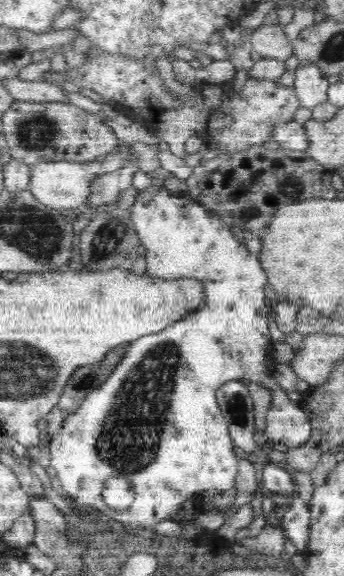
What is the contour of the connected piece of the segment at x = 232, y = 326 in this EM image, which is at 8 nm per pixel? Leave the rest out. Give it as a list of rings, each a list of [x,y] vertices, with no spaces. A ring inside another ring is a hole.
[[[149,185],[141,188],[136,192],[136,201],[131,207],[131,221],[134,224],[134,229],[140,243],[146,247],[145,259],[147,261],[147,270],[145,273],[158,278],[164,279],[180,279],[194,278],[202,282],[203,287],[208,287],[208,299],[212,299],[212,307],[208,307],[208,311],[204,311],[204,315],[196,315],[196,319],[184,319],[184,323],[180,323],[180,327],[172,327],[172,331],[164,331],[160,334],[151,334],[136,342],[128,345],[124,357],[120,363],[114,368],[114,373],[100,384],[100,387],[92,388],[88,395],[82,400],[82,403],[76,408],[75,412],[64,415],[62,428],[49,443],[50,466],[56,471],[56,476],[62,489],[68,493],[68,498],[71,497],[78,504],[89,505],[96,510],[99,510],[104,515],[116,519],[118,523],[124,525],[132,525],[132,527],[152,527],[158,525],[162,521],[168,521],[172,515],[176,515],[176,511],[180,509],[180,505],[184,501],[192,501],[196,495],[208,491],[208,489],[216,489],[216,491],[224,492],[232,489],[236,483],[236,475],[238,475],[238,458],[236,457],[236,443],[232,441],[231,431],[228,428],[228,423],[221,415],[220,406],[217,402],[216,393],[224,385],[224,382],[239,381],[240,383],[259,383],[261,387],[265,387],[271,391],[272,401],[271,408],[267,411],[267,427],[265,435],[268,439],[277,444],[279,448],[302,447],[312,436],[312,425],[310,415],[302,409],[301,404],[292,402],[286,390],[284,390],[272,376],[272,371],[276,368],[276,339],[272,339],[272,323],[268,323],[268,309],[265,303],[266,295],[264,288],[267,283],[267,276],[261,266],[258,255],[253,254],[246,246],[244,246],[232,233],[230,226],[224,221],[220,221],[212,211],[206,210],[200,202],[192,197],[186,198],[183,196],[175,196],[169,193],[166,187],[154,188]],[[110,477],[123,477],[130,480],[134,487],[134,501],[126,509],[112,509],[106,505],[103,498],[103,489],[106,479]]]

